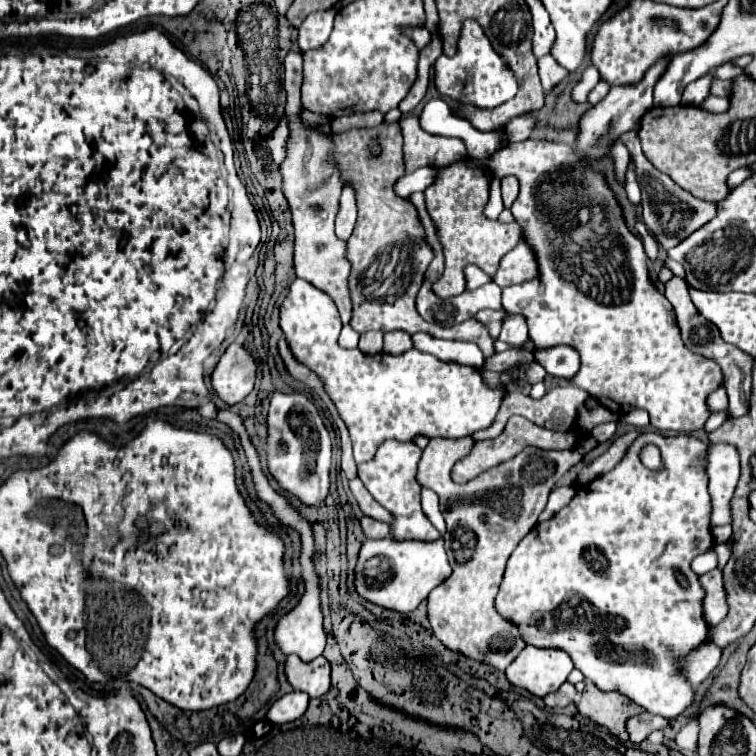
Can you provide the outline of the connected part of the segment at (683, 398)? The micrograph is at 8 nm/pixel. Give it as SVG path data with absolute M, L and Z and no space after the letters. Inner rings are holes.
M532 138L496 150L488 158L488 168L494 176L512 174L520 180L520 194L512 206L512 214L522 228L522 236L526 236L526 244L534 248L540 270L538 278L504 288L502 308L526 318L530 340L536 348L556 344L576 348L582 366L572 384L586 390L614 414L642 408L650 414L650 424L662 432L694 432L704 428L712 414L706 398L722 384L722 370L714 360L694 354L684 346L674 308L652 282L642 240L628 230L622 206L604 174L596 168L586 168L572 146Z

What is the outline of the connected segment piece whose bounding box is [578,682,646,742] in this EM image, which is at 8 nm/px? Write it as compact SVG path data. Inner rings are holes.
M586 684L586 690L582 694L582 700L578 702L578 712L600 726L606 726L612 734L616 734L620 740L628 740L626 722L632 716L638 716L646 712L642 706L634 704L620 692L602 692L594 684Z

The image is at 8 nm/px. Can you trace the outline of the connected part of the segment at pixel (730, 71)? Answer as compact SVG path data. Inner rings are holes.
M726 62L726 64L718 66L718 68L714 70L714 74L716 74L716 78L730 80L730 78L734 78L734 76L740 76L740 74L744 74L744 70L742 70L742 68L738 68L738 66L736 66L736 64L732 64L732 62Z

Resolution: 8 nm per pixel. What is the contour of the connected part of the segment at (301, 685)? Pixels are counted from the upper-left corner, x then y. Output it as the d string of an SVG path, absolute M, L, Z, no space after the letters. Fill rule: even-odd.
M290 654L286 660L286 676L294 690L306 692L310 698L320 698L330 690L330 662L324 656L306 664Z

